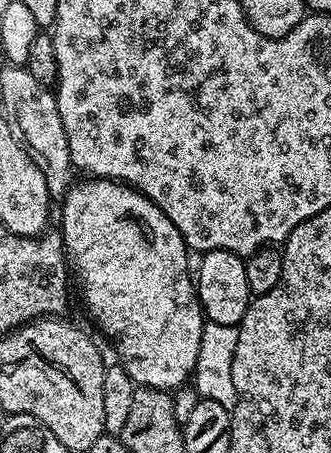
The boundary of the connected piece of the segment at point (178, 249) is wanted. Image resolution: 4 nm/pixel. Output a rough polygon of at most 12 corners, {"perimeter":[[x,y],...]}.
{"perimeter":[[80,179],[60,225],[137,386],[189,384],[206,320],[178,227]]}

